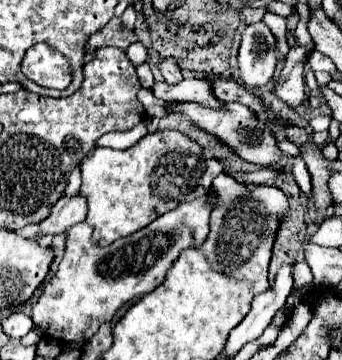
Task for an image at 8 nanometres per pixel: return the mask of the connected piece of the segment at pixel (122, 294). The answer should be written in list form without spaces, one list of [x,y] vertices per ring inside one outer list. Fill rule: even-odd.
[[[212,189],[208,195],[190,201],[190,203],[180,203],[174,211],[164,213],[162,217],[158,217],[156,221],[152,221],[148,227],[124,237],[124,239],[116,239],[112,245],[108,247],[98,247],[92,241],[92,227],[82,221],[76,223],[66,237],[66,253],[64,259],[56,271],[56,275],[44,285],[44,291],[38,299],[38,303],[32,309],[32,321],[34,325],[48,337],[54,337],[62,343],[68,341],[88,341],[102,323],[112,321],[114,313],[130,301],[140,299],[142,295],[154,291],[164,279],[168,269],[174,265],[176,257],[180,257],[180,253],[186,247],[200,247],[210,231],[210,211],[214,207],[214,203],[210,201],[212,197]]]

